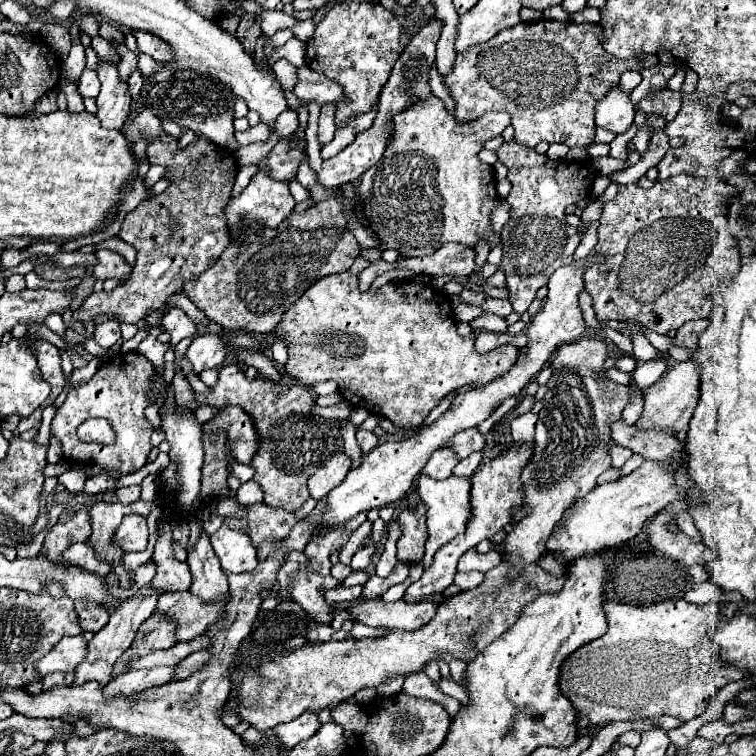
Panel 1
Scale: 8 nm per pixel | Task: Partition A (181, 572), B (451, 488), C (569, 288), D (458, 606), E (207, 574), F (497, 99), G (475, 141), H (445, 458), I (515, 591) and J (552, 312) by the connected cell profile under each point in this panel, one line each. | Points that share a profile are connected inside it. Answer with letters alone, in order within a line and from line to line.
A
B
C J
D I
E
F
G
H

